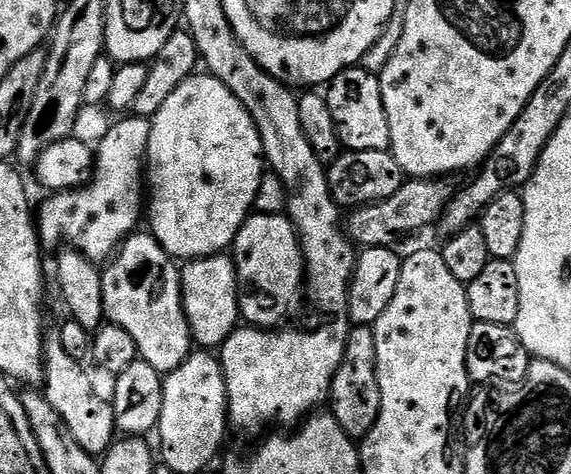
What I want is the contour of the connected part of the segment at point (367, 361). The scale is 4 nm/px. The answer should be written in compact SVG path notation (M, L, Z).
M352 325L341 364L331 381L329 412L352 440L361 440L371 431L381 408L381 388L377 380L377 344L371 326Z

